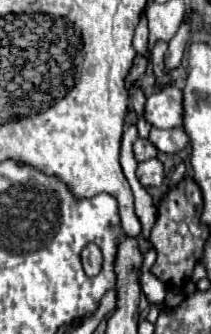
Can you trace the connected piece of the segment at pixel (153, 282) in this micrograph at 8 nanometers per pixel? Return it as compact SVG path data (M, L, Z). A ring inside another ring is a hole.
M150 249L150 251L148 251L148 255L146 255L146 257L144 257L144 261L142 261L142 273L140 273L142 291L144 291L146 299L148 299L152 305L162 303L162 301L164 301L164 297L166 297L166 285L164 285L158 277L154 277L154 275L152 275L152 271L150 271L150 269L152 269L154 259L156 259L156 251L154 251L154 249Z

